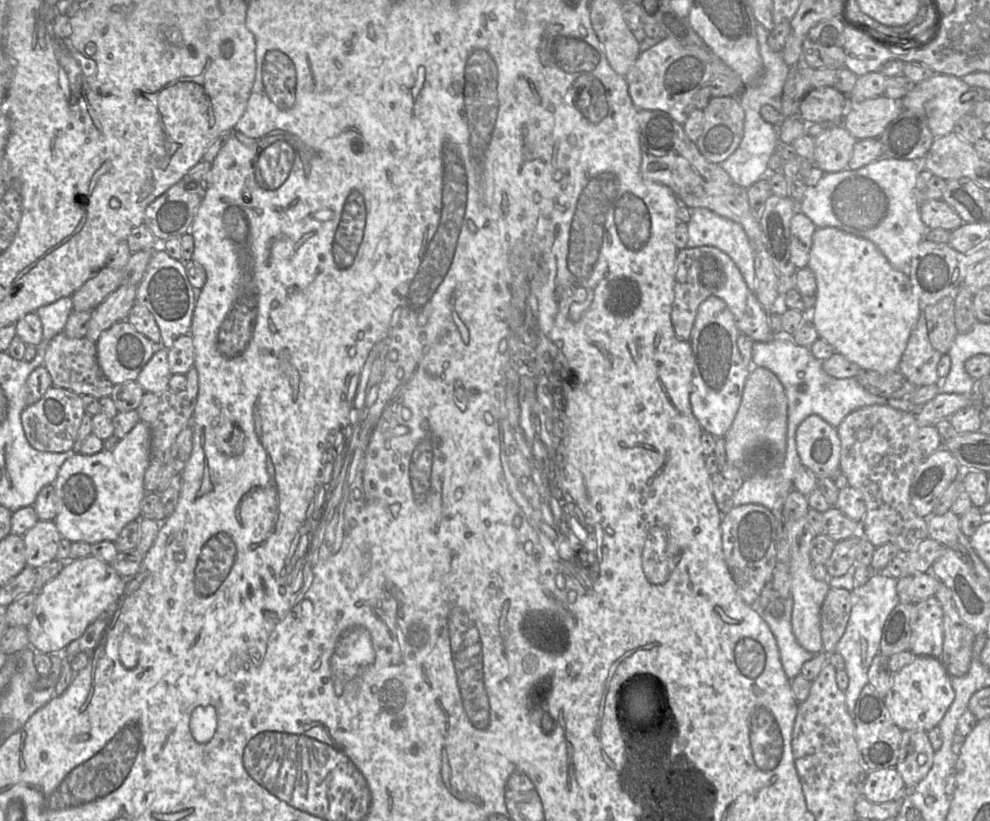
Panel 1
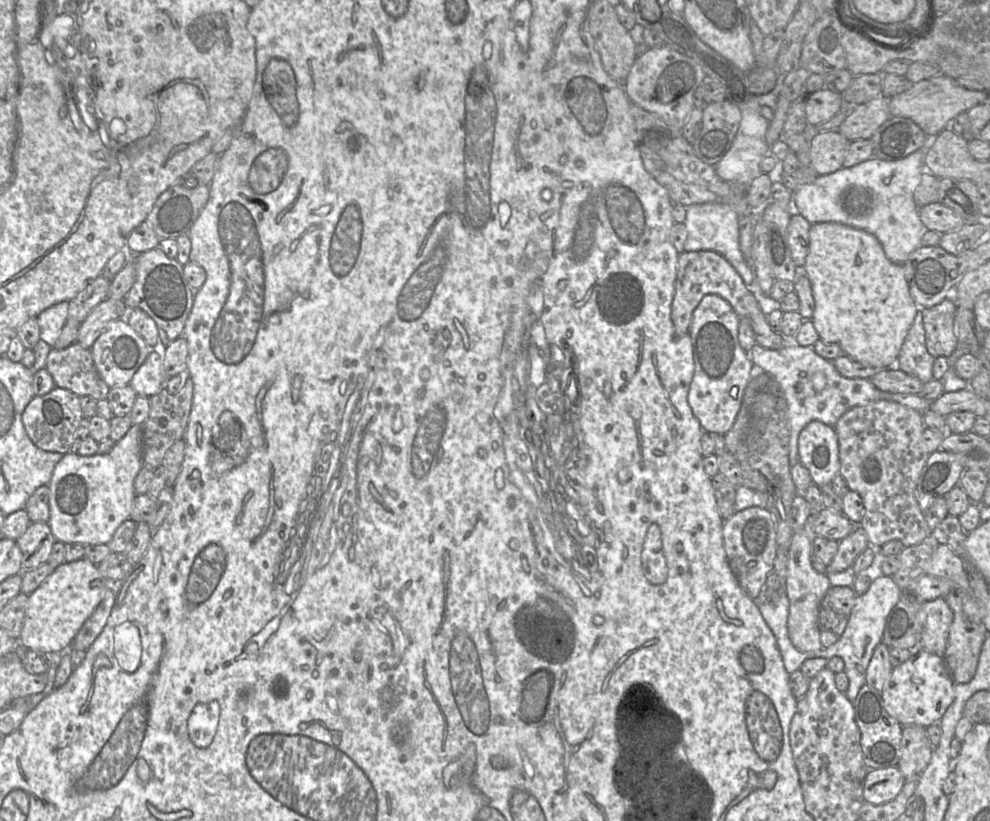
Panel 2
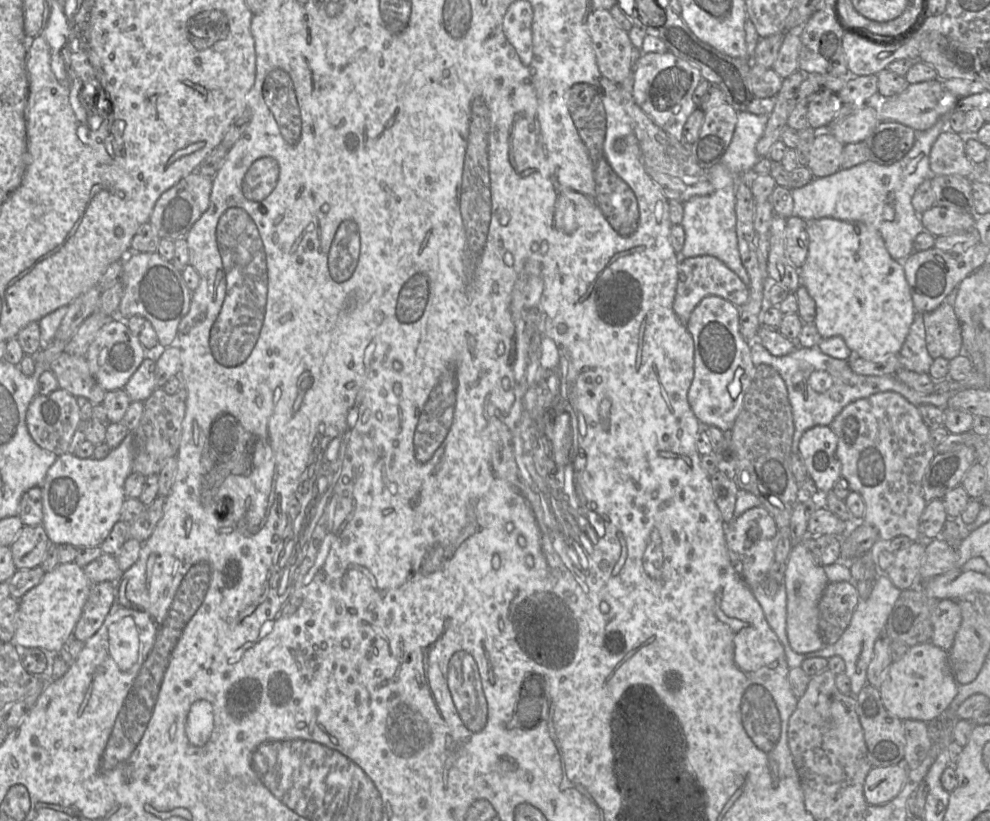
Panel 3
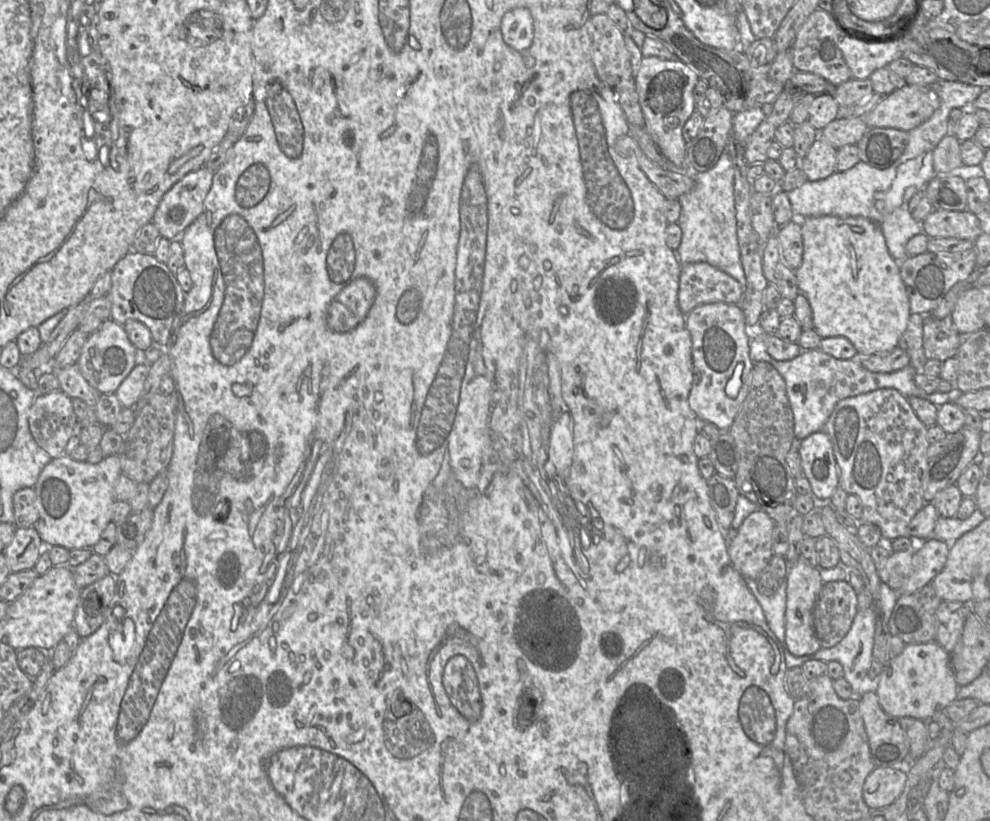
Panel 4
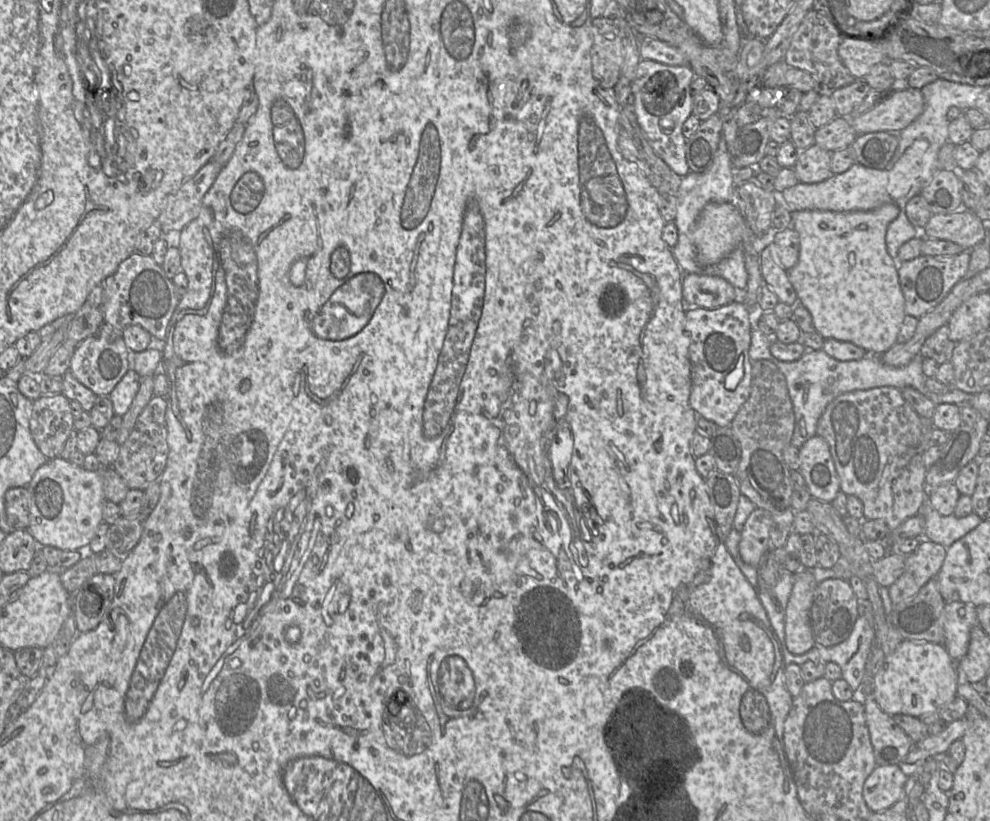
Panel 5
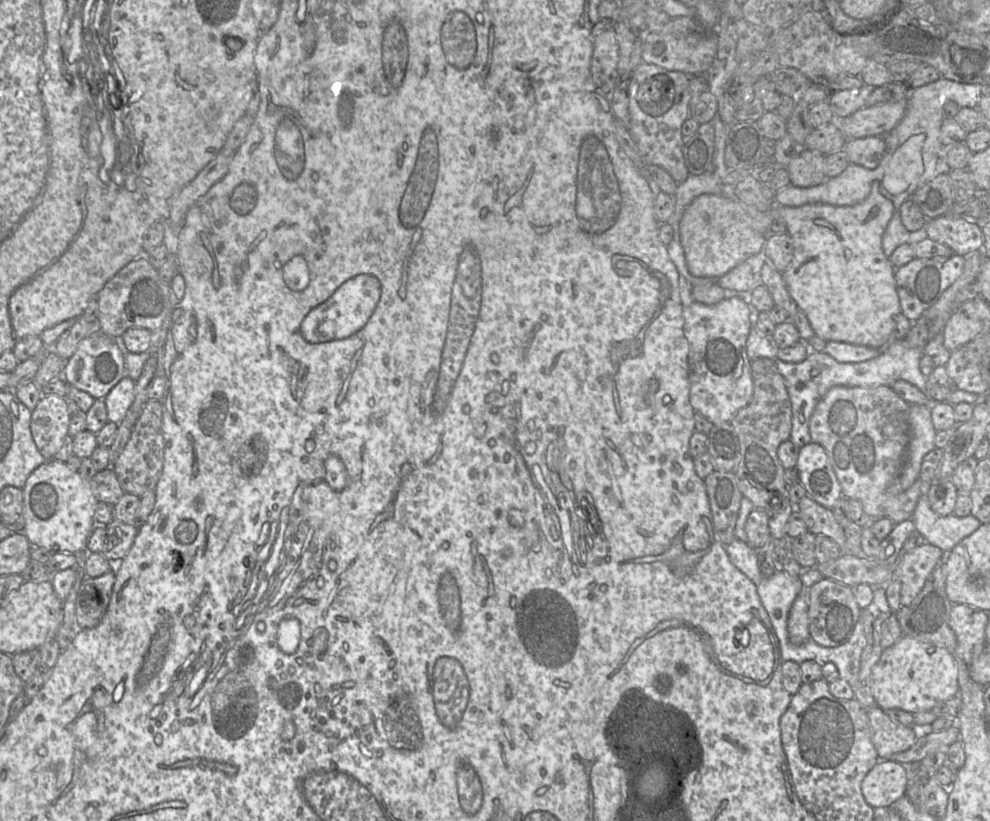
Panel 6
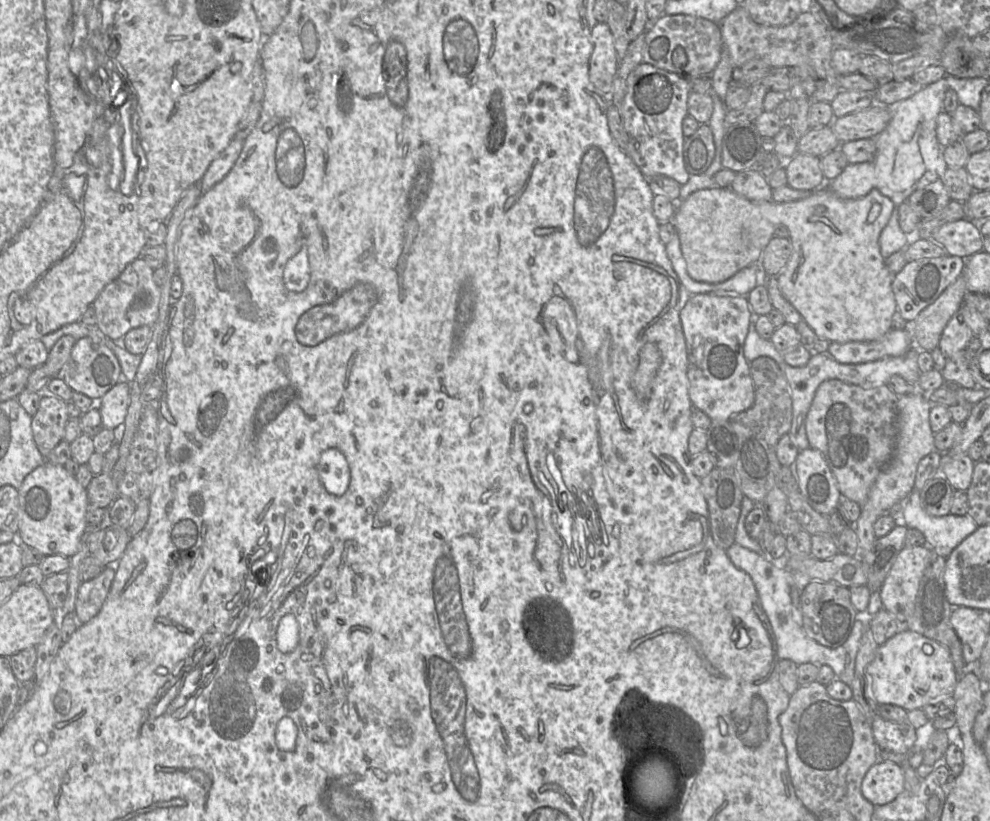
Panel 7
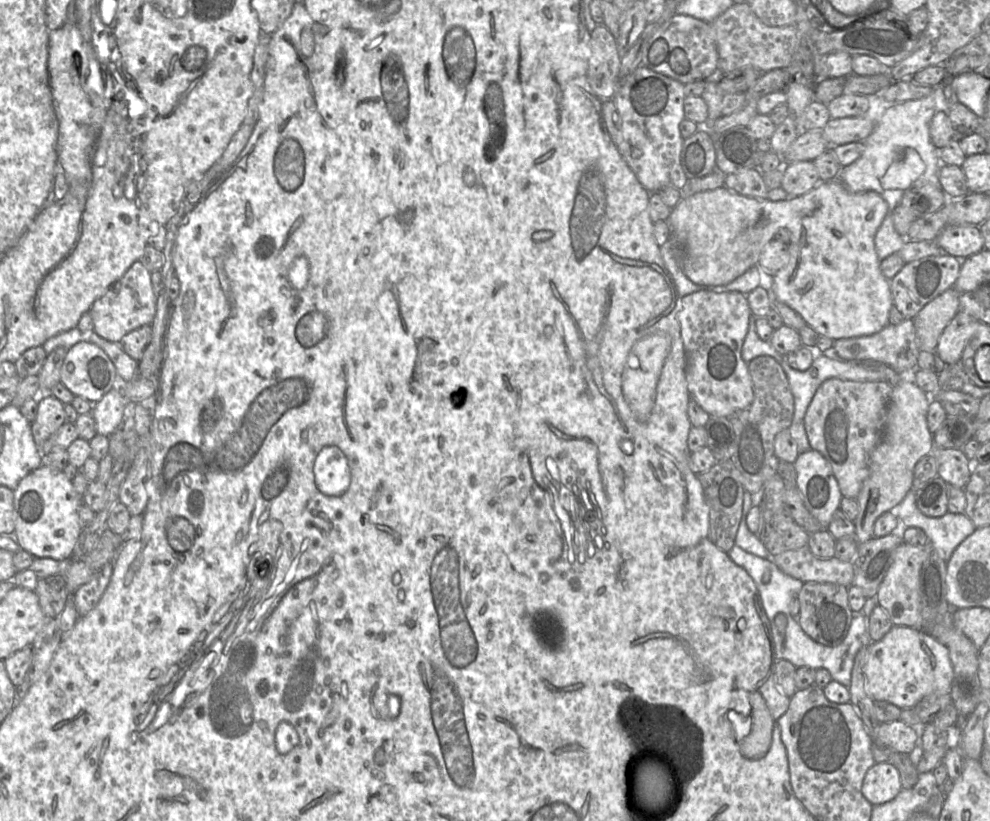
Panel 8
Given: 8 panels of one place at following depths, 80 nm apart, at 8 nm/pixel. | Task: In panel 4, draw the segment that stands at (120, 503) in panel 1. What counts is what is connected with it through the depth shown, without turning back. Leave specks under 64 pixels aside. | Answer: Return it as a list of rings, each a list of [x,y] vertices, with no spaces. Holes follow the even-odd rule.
[[[66,454],[52,459],[43,468],[33,487],[36,494],[38,520],[32,527],[39,533],[44,547],[62,546],[68,550],[77,548],[92,549],[98,542],[102,531],[111,522],[112,505],[116,500],[114,487],[121,474],[119,454],[107,456],[97,464],[91,464],[87,461],[79,462]]]

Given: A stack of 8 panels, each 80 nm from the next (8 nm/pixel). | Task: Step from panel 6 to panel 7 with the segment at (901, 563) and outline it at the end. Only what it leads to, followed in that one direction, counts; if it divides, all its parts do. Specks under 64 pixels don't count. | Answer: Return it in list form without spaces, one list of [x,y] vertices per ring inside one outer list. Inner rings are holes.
[[[904,546],[886,576],[880,590],[883,608],[896,616],[901,624],[912,615],[920,581],[933,551],[927,546]]]

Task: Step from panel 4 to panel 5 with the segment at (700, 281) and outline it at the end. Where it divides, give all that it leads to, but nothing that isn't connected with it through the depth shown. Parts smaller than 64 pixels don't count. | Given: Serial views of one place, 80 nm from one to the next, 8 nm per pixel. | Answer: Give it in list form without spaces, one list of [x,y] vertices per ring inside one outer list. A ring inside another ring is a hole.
[[[683,273],[682,298],[687,308],[702,307],[706,309],[716,309],[736,301],[740,291],[744,290],[736,289],[731,283],[719,276]]]

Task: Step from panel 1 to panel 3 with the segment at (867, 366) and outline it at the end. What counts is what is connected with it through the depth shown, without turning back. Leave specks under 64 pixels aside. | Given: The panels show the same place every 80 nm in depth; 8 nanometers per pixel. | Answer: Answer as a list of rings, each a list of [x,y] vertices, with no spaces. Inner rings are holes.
[[[833,218],[806,222],[809,247],[799,276],[815,301],[814,324],[821,337],[840,336],[852,354],[873,362],[898,355],[916,313],[903,261],[890,256],[873,226]]]

